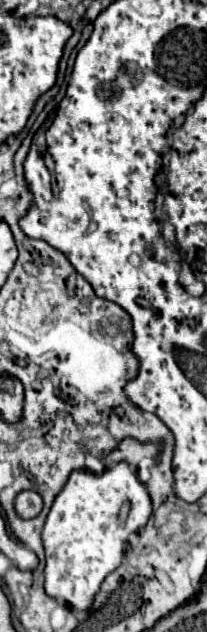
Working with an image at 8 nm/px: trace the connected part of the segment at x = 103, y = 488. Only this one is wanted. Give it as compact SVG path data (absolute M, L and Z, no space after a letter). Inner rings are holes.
M116 464L112 468L106 468L106 472L102 474L72 472L64 490L56 496L42 530L42 542L46 550L46 568L44 568L46 594L50 598L64 600L74 610L90 610L108 574L106 570L120 566L124 548L128 544L128 536L146 526L150 514L152 514L150 494L128 464Z

